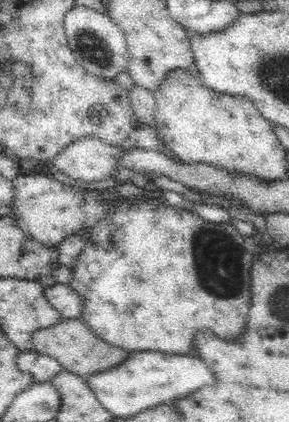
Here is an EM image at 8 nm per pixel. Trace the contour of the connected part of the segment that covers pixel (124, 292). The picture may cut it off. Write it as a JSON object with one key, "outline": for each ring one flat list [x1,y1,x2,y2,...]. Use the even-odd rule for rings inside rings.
{"outline":[[147,197,135,198,130,206,119,206,114,213,107,214,105,218,98,221,95,227,90,231,84,240,84,246,76,259,76,262,70,267,71,277,68,286,74,289,81,298,84,308,81,310,81,317,87,326,95,332,95,336,103,339,103,341,119,347,127,352,139,351,163,351,169,355,187,355,187,351,191,351,191,335,195,331,199,331,201,327,211,329,215,335,225,335,227,341,239,337,245,331,245,317,247,317,247,309,251,305,251,265,253,263,253,254,243,248,245,237,239,234,234,227,225,223,214,223,203,220,199,214,189,212,182,208,173,208,169,204,159,203,155,199,147,199]]}

